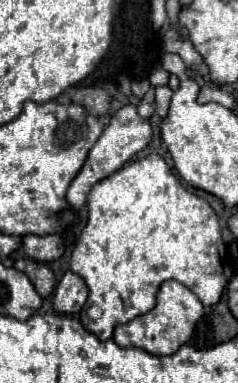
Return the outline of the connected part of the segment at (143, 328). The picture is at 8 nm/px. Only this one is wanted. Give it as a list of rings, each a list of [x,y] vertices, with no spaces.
[[[178,281],[162,283],[156,299],[158,299],[158,303],[152,311],[132,319],[126,325],[116,327],[114,341],[120,347],[138,347],[150,355],[164,357],[164,355],[176,353],[184,343],[190,341],[190,337],[194,335],[196,323],[204,317],[204,307],[202,307],[200,299],[186,285],[182,285]]]

